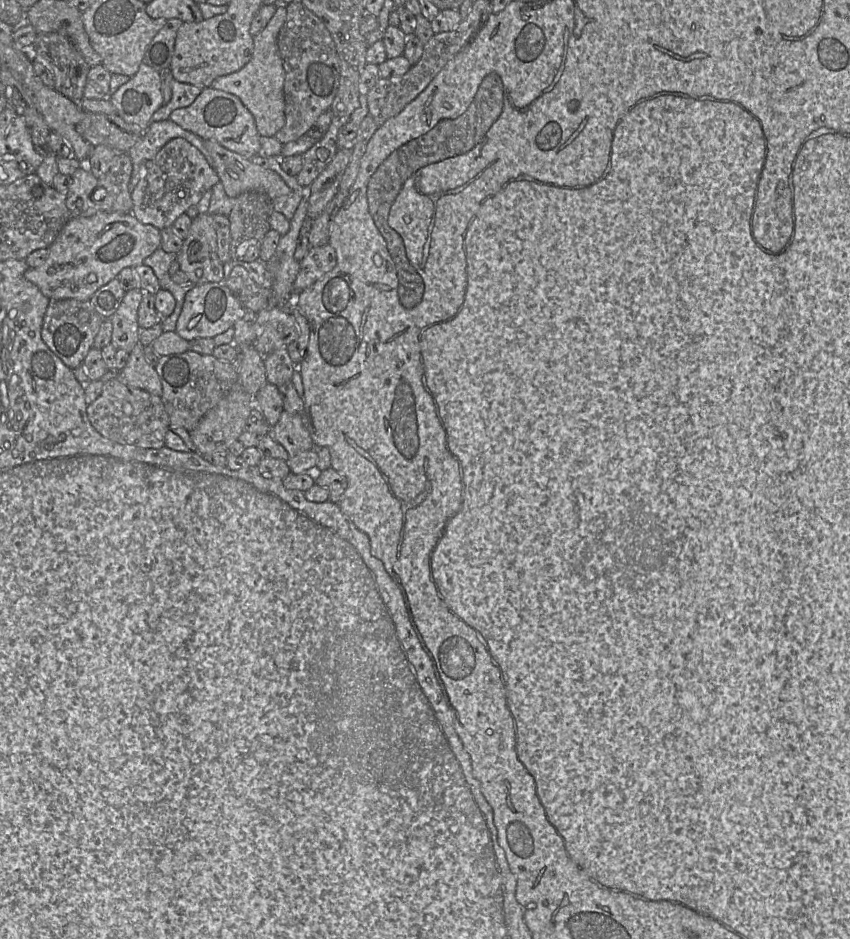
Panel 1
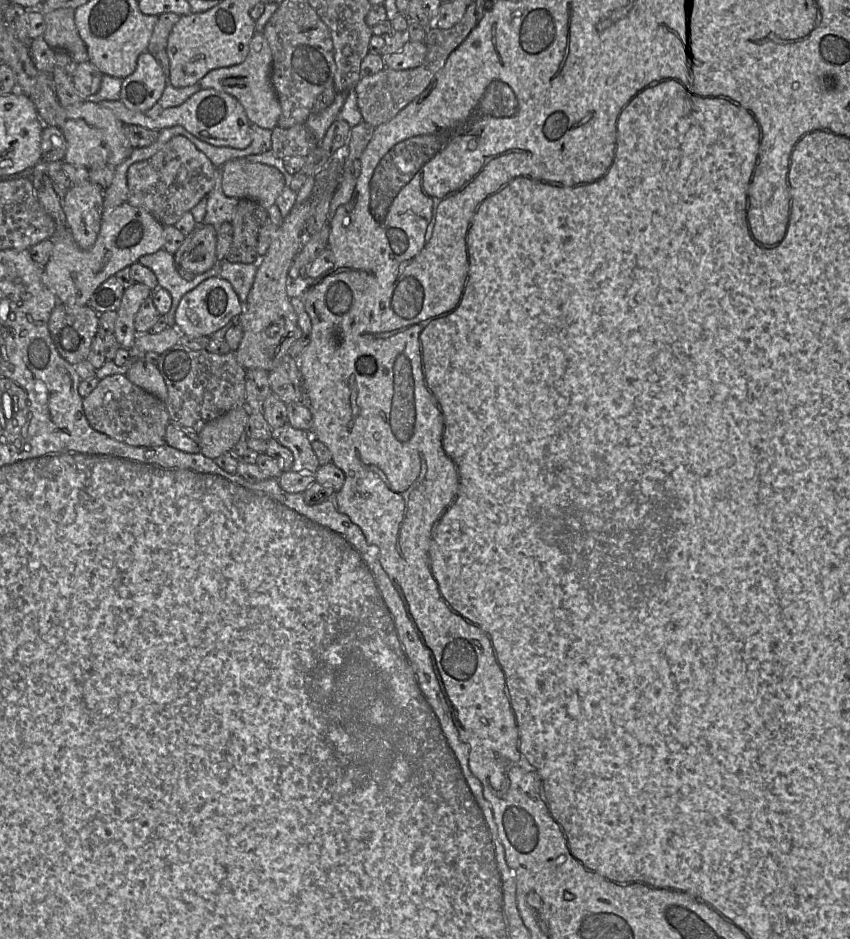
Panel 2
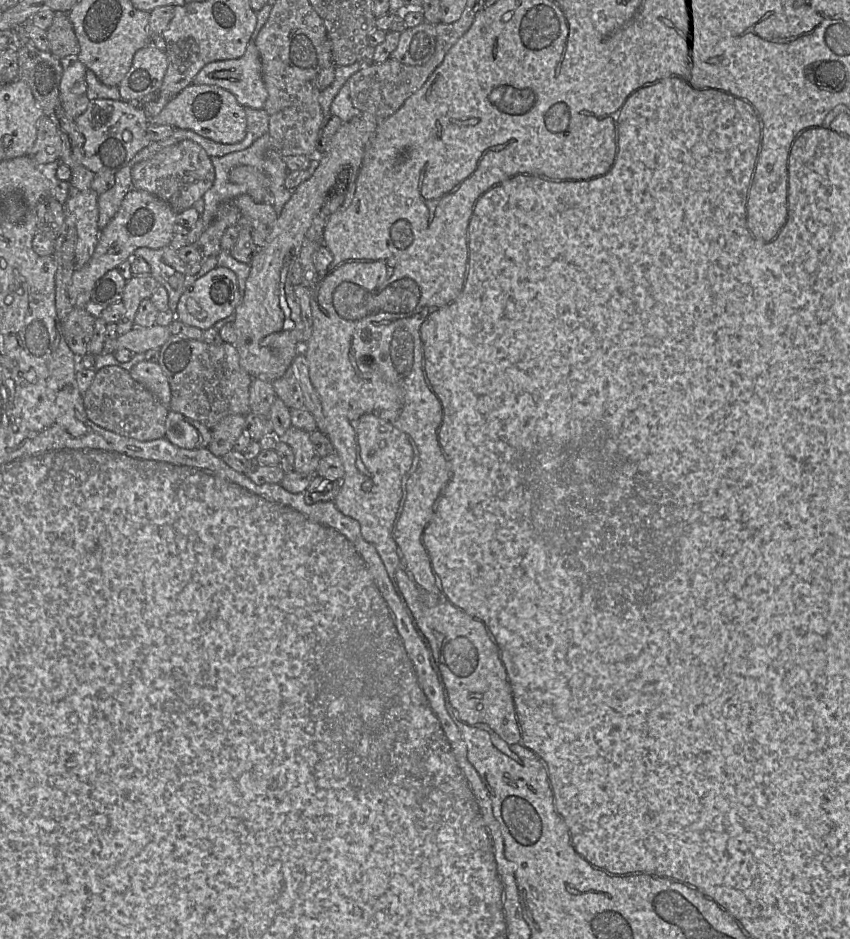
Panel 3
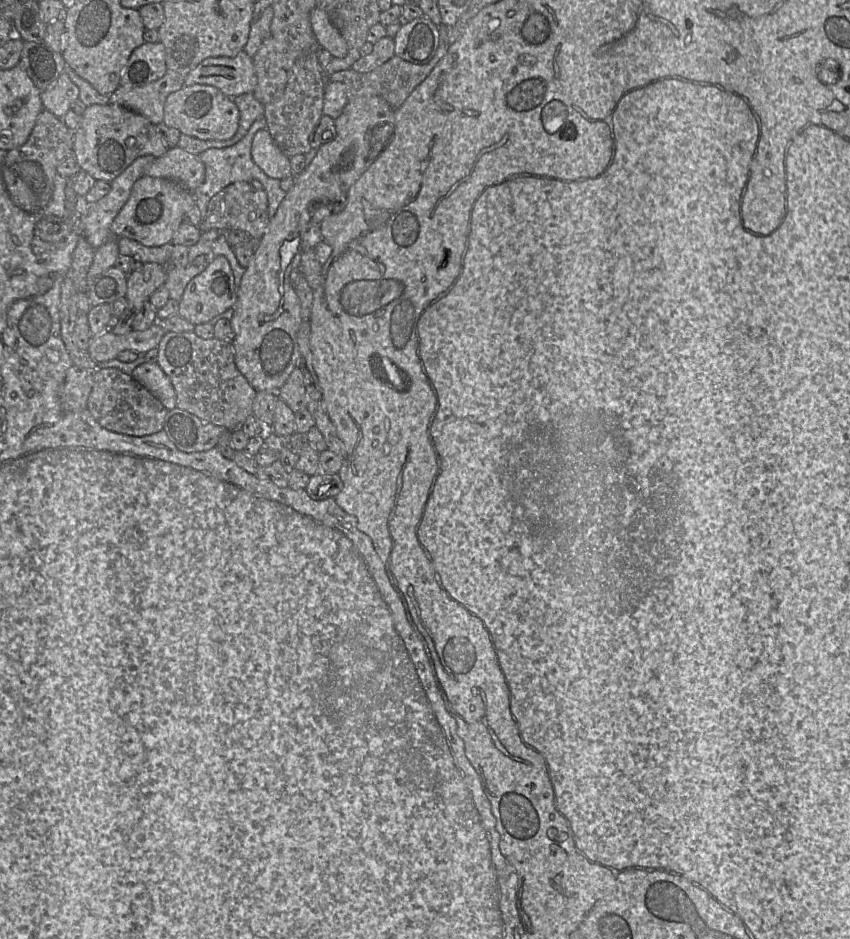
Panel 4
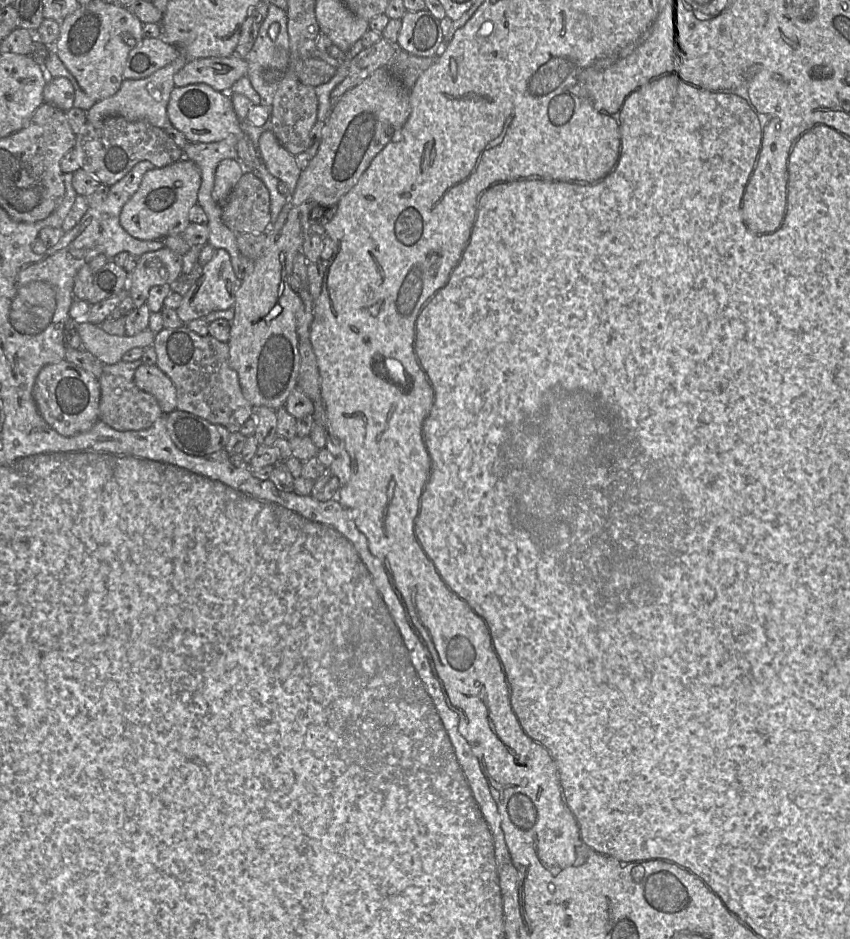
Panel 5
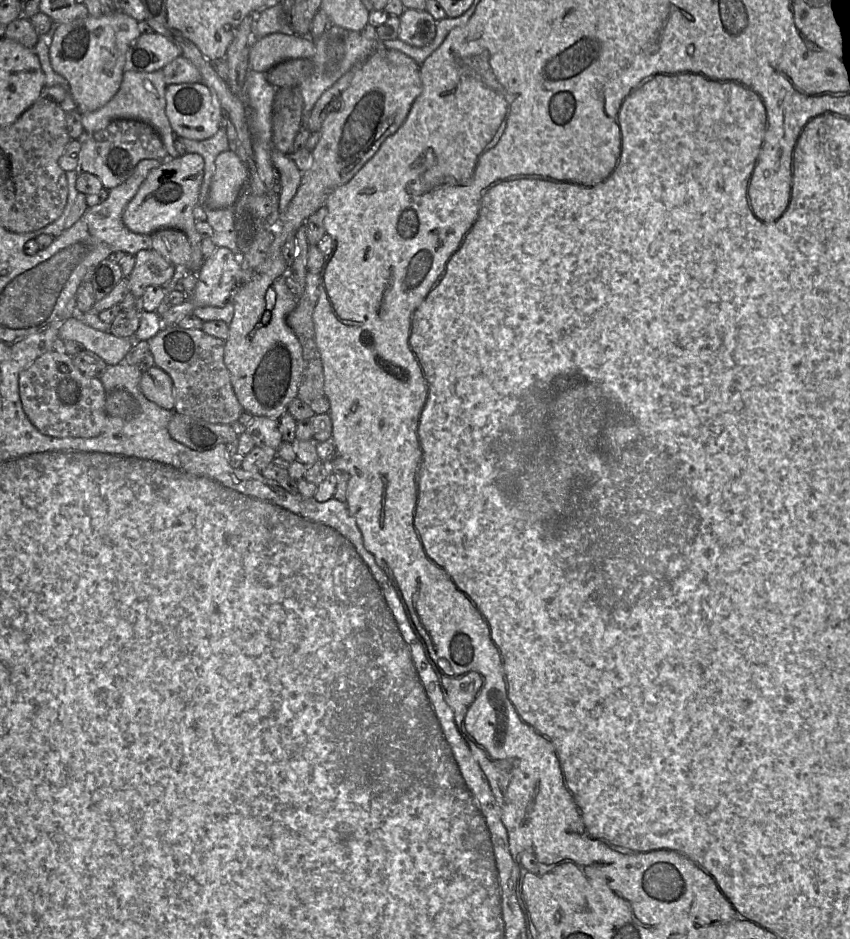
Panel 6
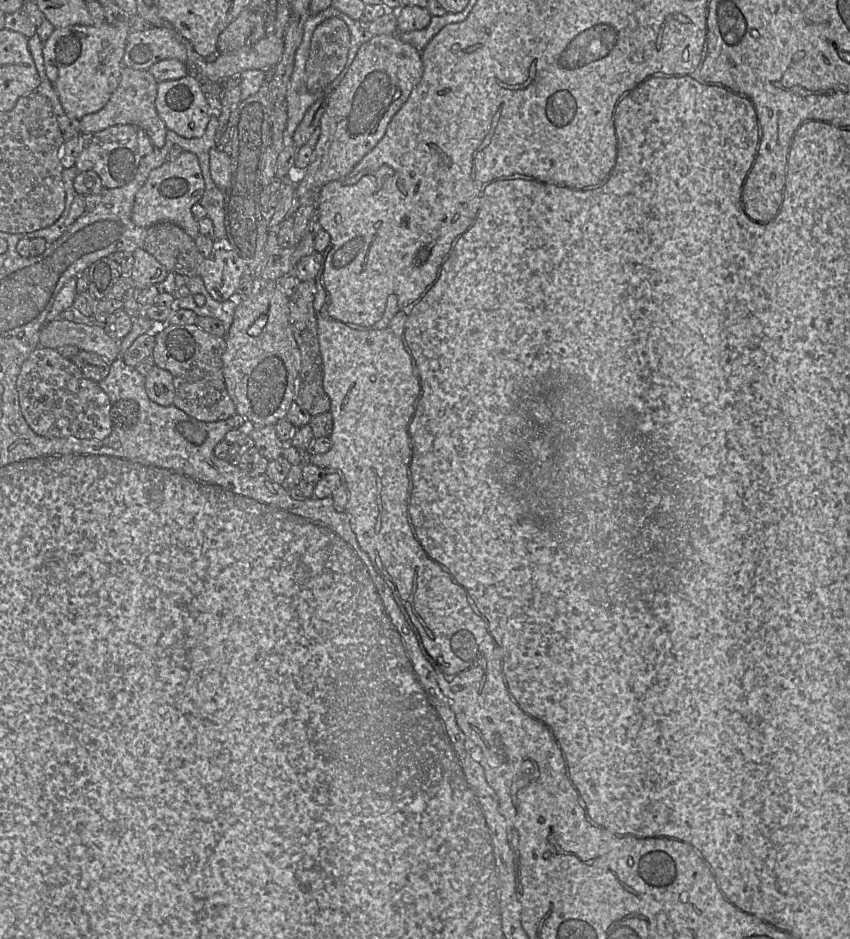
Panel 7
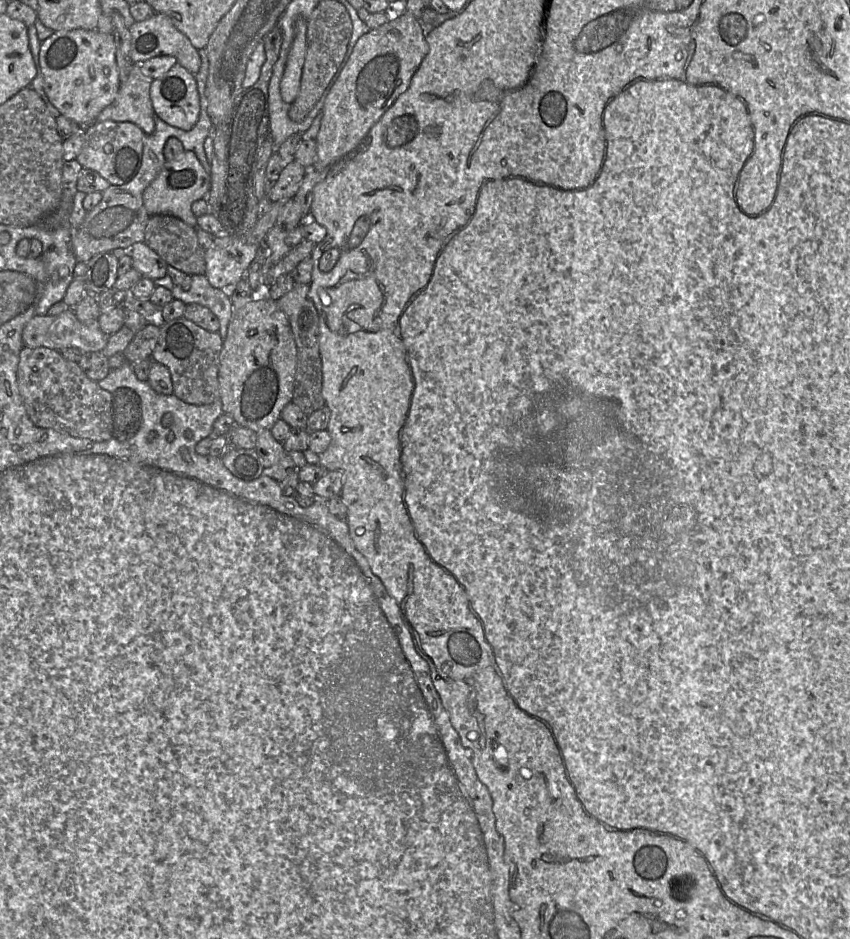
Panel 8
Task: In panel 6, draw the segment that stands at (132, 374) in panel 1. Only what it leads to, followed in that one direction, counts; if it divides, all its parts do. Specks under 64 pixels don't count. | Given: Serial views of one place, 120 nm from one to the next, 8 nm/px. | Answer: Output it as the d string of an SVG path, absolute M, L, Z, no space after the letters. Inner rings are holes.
M158 366L144 371L140 380L140 389L147 399L161 408L174 410L174 385L171 377Z

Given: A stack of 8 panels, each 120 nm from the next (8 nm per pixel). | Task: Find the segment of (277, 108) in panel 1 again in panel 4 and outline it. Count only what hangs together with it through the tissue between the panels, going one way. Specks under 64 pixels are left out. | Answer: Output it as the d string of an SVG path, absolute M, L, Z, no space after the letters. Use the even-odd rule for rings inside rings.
M242 50L234 58L214 57L203 60L189 72L184 86L210 85L233 99L245 93L253 93L257 82L253 58Z

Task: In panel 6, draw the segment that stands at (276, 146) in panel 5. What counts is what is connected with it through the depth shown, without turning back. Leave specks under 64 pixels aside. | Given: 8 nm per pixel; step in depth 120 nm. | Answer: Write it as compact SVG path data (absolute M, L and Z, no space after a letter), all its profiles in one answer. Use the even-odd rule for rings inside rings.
M276 148L271 151L271 161L281 178L282 191L279 194L279 209L282 215L300 186L302 172L292 160L291 155L285 155Z

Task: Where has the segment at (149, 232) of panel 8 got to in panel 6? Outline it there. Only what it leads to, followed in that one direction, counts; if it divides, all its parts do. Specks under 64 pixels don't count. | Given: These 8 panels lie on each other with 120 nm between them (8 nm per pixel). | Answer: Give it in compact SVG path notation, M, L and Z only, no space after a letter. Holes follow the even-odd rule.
M162 229L151 235L152 250L175 266L186 266L190 271L192 250L185 233L177 229Z

